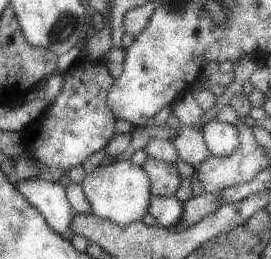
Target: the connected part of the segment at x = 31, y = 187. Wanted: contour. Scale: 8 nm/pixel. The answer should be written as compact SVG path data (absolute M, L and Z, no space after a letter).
M36 178L20 179L16 185L20 185L20 193L36 207L55 231L64 233L64 237L69 239L73 237L72 225L78 213L68 201L63 185Z

